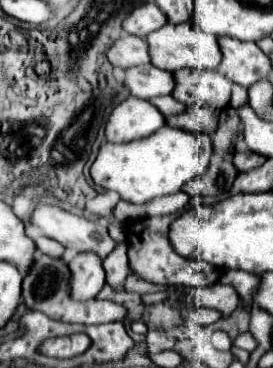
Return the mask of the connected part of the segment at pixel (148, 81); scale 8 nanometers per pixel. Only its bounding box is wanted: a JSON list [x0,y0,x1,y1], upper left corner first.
[124,65,174,99]

